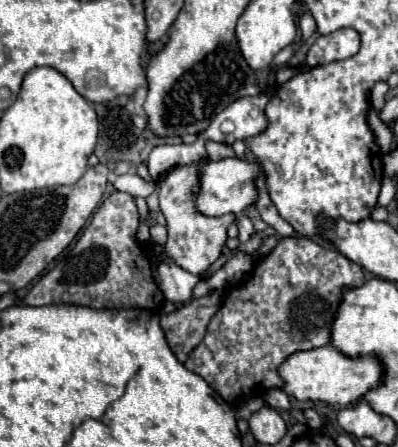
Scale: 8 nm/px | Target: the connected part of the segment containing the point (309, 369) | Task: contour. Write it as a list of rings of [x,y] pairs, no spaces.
[[[322,346],[322,348],[290,354],[280,364],[278,374],[284,380],[282,390],[300,402],[320,400],[326,404],[346,406],[350,402],[358,402],[366,390],[378,386],[380,376],[382,376],[382,364],[374,356],[348,358],[332,346]]]

